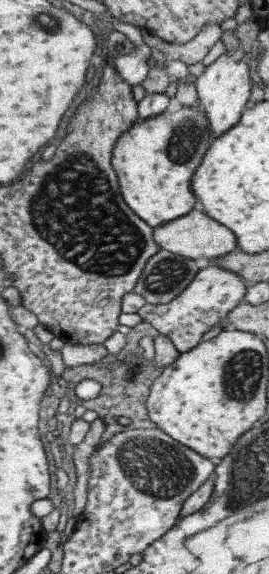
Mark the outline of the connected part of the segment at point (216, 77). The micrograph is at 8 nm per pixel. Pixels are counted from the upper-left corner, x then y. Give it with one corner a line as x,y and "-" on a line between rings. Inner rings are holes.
240,46
229,51
225,49
225,52
204,66
203,72
196,76
194,81
197,96
196,106
206,114
212,132
212,140
230,129
245,110
245,102
249,100
249,88
253,84
249,79
248,60
249,55

